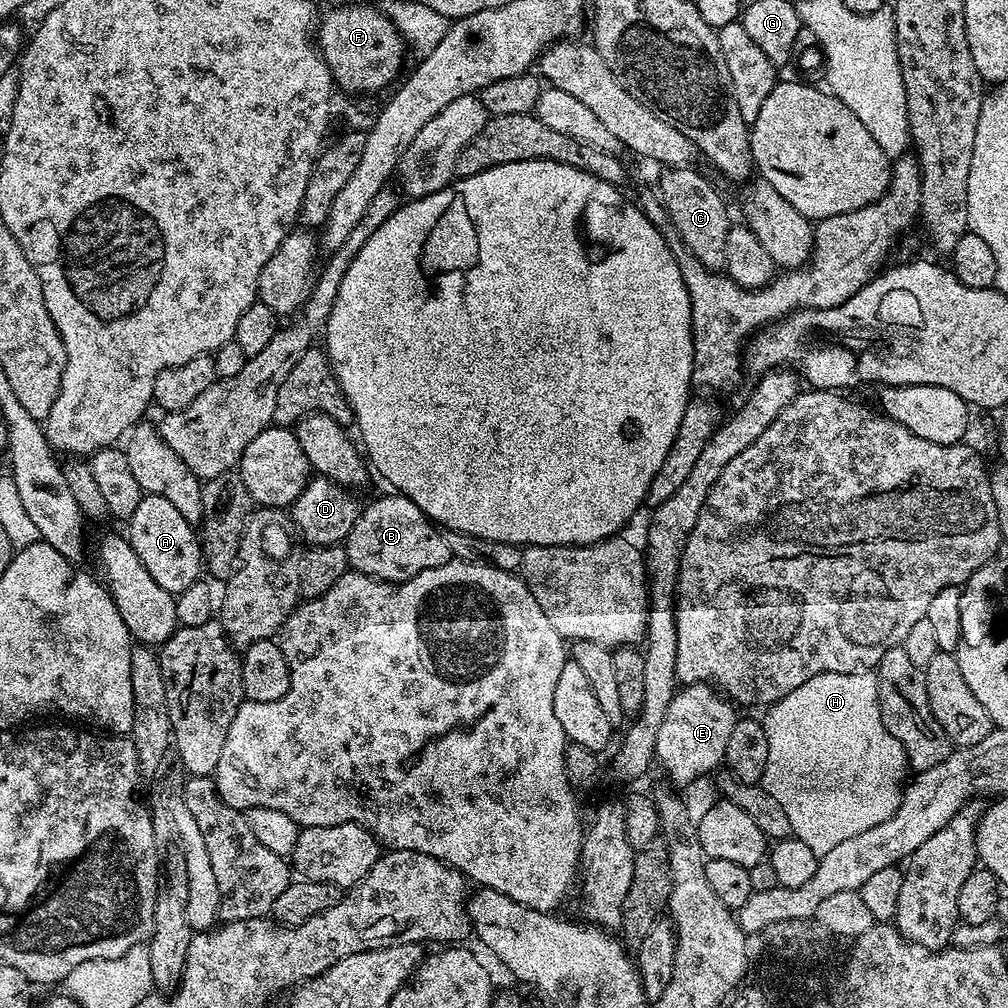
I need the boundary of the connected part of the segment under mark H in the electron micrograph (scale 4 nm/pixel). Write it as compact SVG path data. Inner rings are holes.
M823 672L810 682L802 682L798 690L790 690L786 698L771 705L762 716L766 742L770 742L770 758L764 771L762 787L790 821L792 836L806 842L816 856L822 857L838 842L886 822L898 810L900 796L904 793L908 760L902 746L882 722L880 691L872 672L834 674Z

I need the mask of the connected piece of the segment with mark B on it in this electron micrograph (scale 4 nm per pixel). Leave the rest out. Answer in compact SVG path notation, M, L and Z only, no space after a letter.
M391 495L380 496L361 507L358 522L354 522L354 530L350 530L344 544L349 569L373 576L375 580L399 582L453 559L444 532L428 519L428 515L410 498Z

